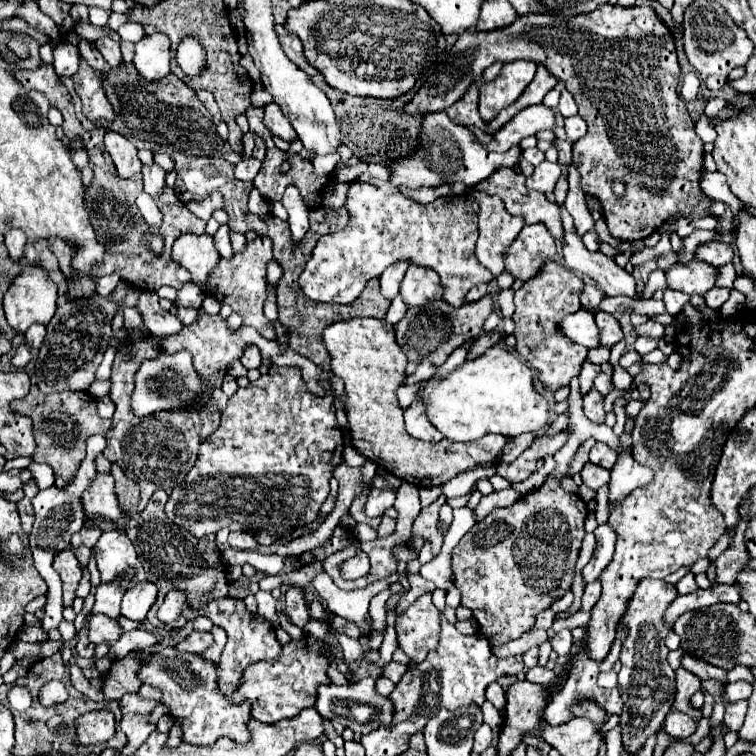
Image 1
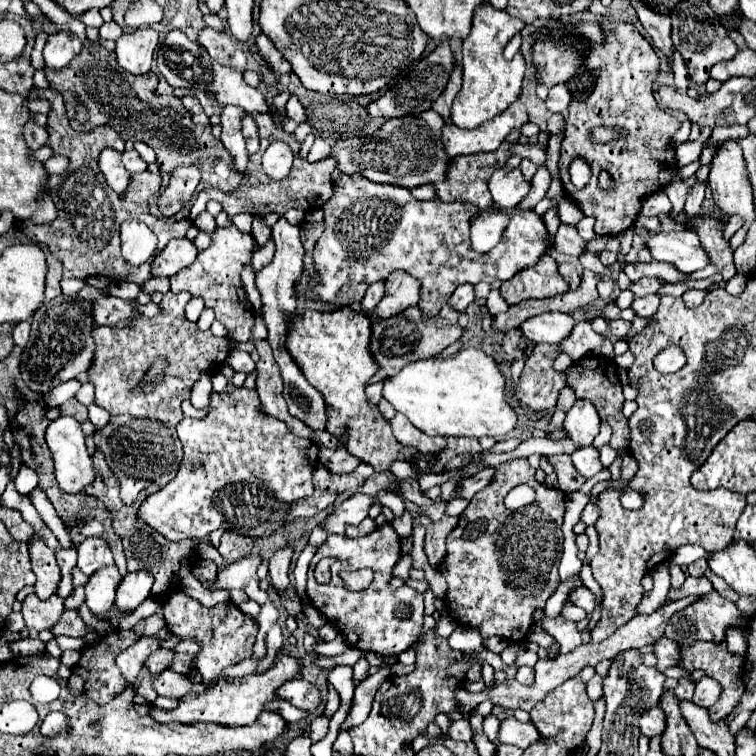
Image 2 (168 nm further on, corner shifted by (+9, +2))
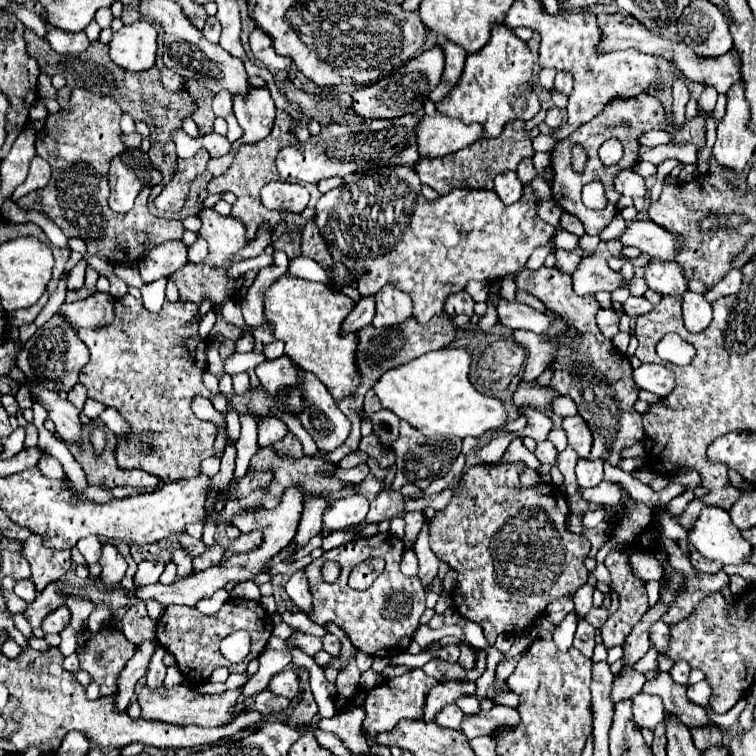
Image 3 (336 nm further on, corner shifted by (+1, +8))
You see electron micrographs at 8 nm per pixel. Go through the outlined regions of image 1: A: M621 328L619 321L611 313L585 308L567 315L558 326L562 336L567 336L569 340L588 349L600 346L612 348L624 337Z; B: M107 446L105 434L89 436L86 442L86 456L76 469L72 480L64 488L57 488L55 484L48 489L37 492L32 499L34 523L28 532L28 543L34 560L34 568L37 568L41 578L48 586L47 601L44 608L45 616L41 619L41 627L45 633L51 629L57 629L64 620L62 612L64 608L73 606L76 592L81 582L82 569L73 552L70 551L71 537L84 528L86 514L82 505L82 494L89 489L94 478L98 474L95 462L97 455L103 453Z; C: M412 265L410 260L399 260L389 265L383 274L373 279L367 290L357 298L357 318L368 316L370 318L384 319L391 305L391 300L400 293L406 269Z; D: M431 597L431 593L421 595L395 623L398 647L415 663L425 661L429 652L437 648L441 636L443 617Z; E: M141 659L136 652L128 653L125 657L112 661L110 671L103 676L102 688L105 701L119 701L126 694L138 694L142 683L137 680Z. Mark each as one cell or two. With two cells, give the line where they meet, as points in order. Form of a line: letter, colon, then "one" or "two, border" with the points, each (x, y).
A: two, border (594, 311), (594, 321), (599, 329), (600, 345)
B: two, border (69, 548), (61, 550), (52, 561), (52, 566), (61, 581), (61, 597), (64, 607)
C: two, border (379, 278), (380, 292), (390, 302)
D: one
E: one

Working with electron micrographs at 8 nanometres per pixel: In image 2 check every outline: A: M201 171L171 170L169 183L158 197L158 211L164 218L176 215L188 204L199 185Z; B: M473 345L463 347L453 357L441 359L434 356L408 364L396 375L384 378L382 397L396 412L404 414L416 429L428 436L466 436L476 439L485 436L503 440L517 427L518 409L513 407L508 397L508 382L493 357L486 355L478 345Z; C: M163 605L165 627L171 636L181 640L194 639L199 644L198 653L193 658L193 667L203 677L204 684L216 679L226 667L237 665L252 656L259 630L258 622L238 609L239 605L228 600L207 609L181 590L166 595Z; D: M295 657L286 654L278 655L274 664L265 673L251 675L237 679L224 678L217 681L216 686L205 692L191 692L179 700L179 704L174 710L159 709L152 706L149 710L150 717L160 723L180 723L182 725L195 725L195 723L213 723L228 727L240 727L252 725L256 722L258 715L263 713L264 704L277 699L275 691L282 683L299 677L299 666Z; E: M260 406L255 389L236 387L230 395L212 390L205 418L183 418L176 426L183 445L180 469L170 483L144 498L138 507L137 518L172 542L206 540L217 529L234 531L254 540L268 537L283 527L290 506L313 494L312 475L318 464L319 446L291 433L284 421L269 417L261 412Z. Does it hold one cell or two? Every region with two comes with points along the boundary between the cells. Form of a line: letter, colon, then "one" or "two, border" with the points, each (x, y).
A: one
B: one
C: one
D: one
E: one

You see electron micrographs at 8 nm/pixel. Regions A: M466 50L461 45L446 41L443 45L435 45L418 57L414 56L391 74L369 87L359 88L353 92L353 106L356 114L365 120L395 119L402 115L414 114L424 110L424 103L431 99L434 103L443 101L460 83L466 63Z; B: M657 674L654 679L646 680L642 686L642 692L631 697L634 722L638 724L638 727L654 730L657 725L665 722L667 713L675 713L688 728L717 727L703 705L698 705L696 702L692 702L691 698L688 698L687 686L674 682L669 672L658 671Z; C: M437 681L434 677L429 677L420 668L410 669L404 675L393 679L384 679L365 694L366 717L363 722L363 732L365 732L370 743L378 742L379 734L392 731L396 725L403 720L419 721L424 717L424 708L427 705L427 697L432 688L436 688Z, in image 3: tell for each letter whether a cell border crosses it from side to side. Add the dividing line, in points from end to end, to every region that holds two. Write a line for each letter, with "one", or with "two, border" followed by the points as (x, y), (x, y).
A: two, border (441, 45), (444, 53), (443, 72), (439, 83), (429, 93), (429, 98)
B: two, border (642, 692), (656, 694), (660, 698), (666, 713)
C: one

